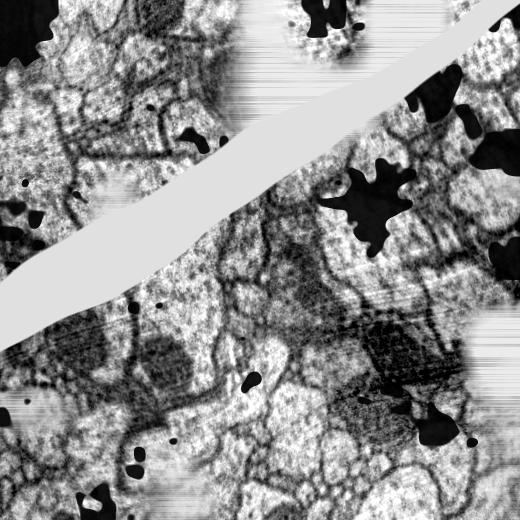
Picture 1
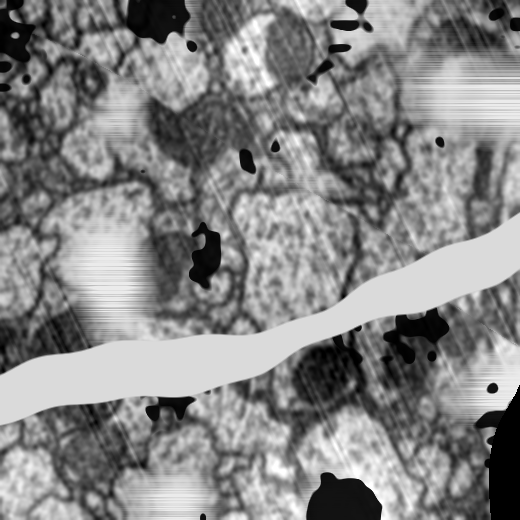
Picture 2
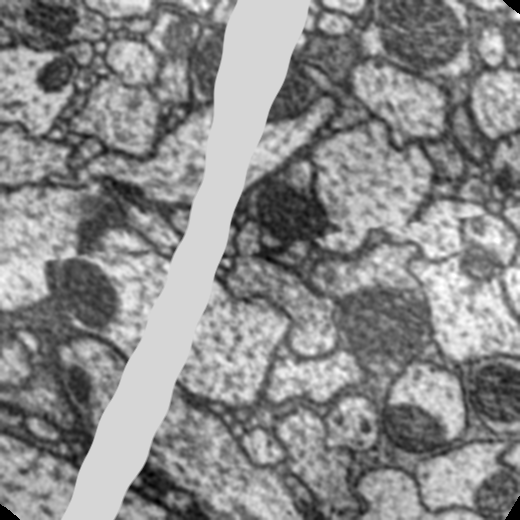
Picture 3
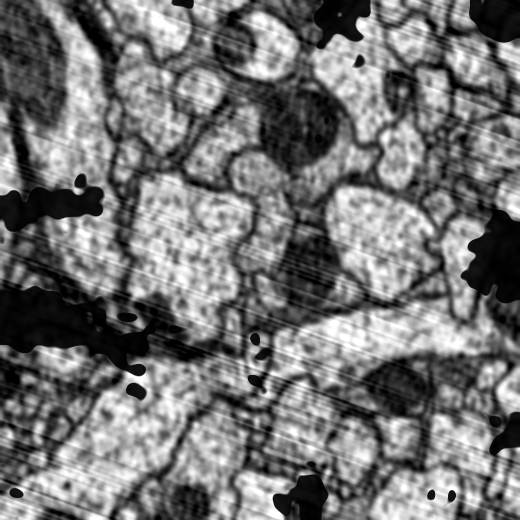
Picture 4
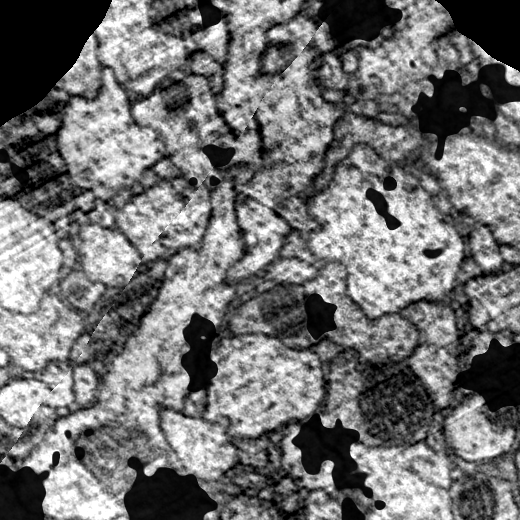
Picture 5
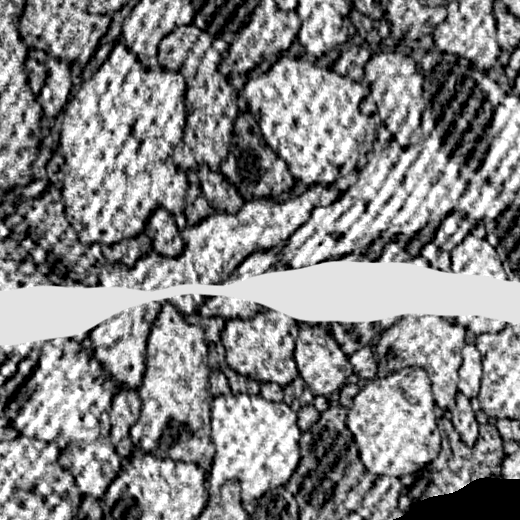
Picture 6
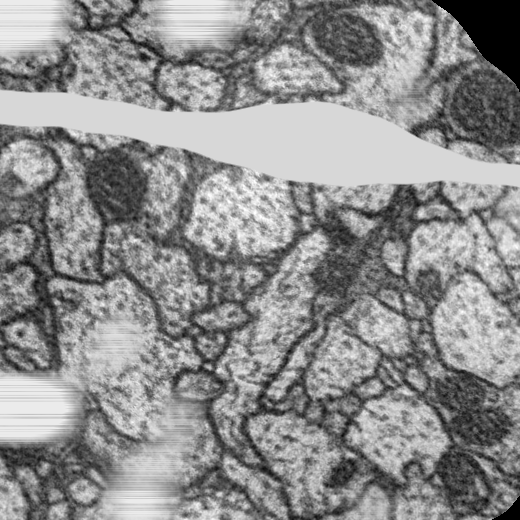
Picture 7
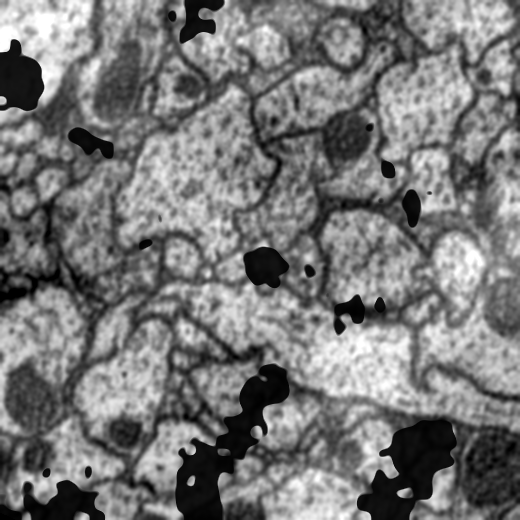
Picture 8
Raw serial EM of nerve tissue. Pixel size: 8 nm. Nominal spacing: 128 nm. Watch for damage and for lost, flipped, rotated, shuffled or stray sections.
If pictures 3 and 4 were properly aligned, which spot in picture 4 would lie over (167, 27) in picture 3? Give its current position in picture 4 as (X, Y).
(402, 446)

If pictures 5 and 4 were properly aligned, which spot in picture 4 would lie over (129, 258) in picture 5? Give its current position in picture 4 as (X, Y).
(345, 423)

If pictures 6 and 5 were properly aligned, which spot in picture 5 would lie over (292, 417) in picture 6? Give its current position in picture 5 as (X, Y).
(95, 196)

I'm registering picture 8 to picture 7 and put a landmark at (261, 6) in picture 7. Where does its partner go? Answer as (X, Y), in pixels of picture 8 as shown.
(516, 229)

